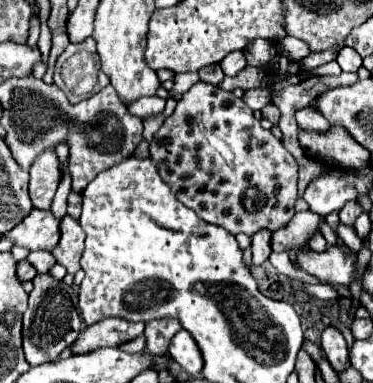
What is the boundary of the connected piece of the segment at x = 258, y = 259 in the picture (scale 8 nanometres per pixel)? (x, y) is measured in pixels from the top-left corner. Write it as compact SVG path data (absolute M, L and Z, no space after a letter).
M258 231L254 237L252 237L252 263L254 265L260 265L268 259L268 255L272 253L272 247L270 247L270 231Z

